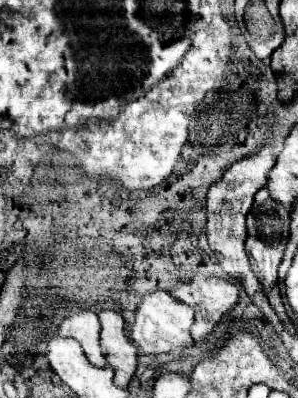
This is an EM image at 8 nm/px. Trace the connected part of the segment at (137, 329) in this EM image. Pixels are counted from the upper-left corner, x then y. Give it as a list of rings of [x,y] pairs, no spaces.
[[[152,291],[152,293],[144,295],[142,301],[138,303],[138,309],[136,309],[136,315],[134,315],[134,325],[130,329],[130,339],[146,355],[168,353],[170,349],[192,345],[192,337],[190,337],[192,319],[194,319],[192,307],[172,299],[166,291]]]

